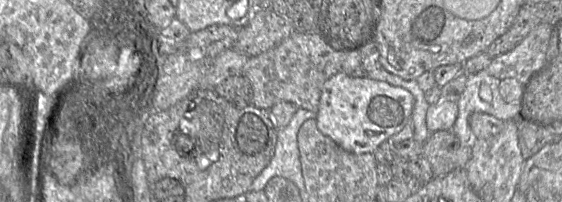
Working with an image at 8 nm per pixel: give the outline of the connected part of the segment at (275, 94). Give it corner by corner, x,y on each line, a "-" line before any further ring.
293,31
272,49
249,57
242,74
252,85
252,105
270,110
278,102
286,101
298,108
317,112
324,83
341,71
343,54
328,46
315,32

